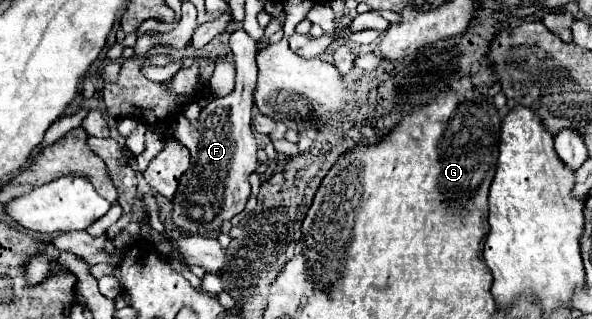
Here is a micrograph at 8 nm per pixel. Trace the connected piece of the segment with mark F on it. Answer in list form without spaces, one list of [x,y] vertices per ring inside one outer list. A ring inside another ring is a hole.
[[[235,31],[229,39],[237,81],[235,91],[227,97],[217,97],[211,101],[195,123],[191,123],[183,113],[177,113],[171,127],[173,137],[185,145],[191,153],[191,165],[179,181],[179,189],[173,199],[173,223],[185,229],[187,233],[207,233],[219,231],[221,223],[233,219],[245,209],[245,203],[251,195],[249,175],[257,171],[257,141],[251,131],[251,109],[253,109],[253,89],[257,79],[255,53],[257,43],[243,31]]]

